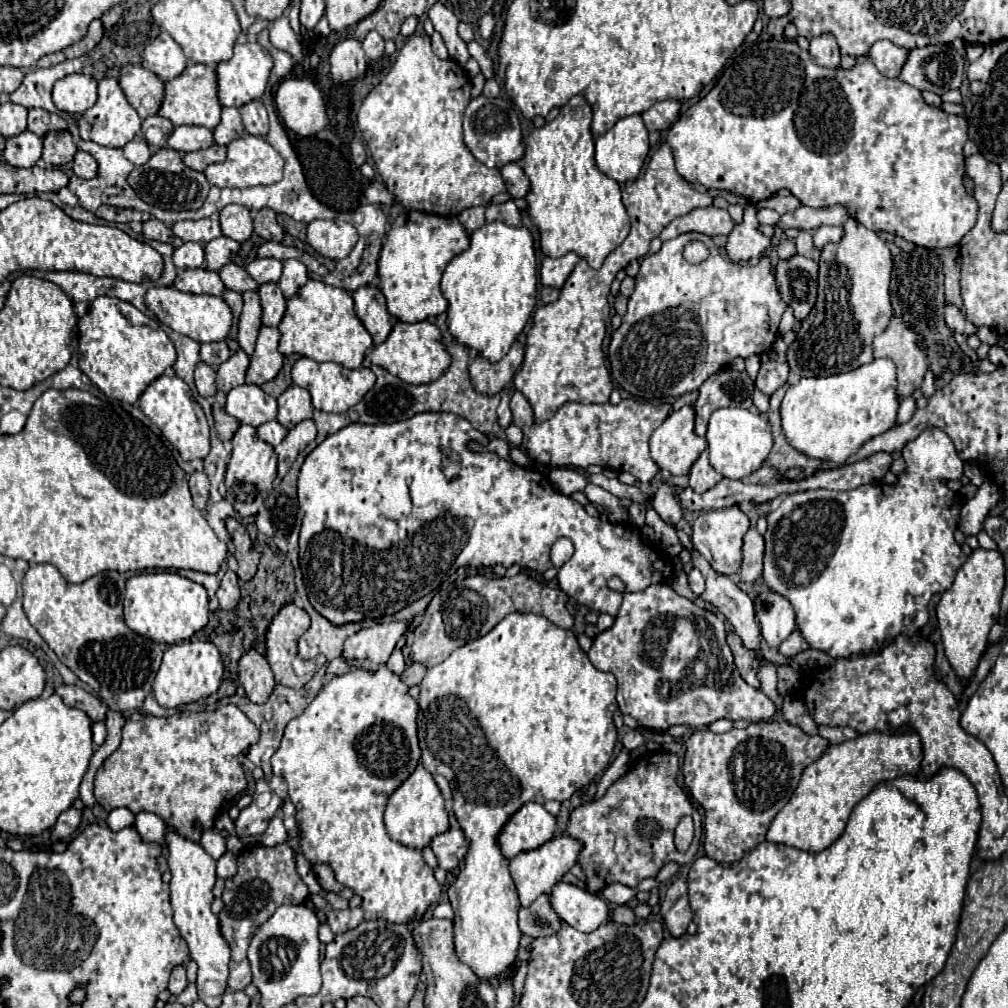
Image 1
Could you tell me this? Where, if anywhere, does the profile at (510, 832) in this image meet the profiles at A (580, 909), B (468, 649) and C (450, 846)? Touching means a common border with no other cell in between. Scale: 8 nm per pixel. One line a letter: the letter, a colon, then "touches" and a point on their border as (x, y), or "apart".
A: apart
B: touches (506, 821)
C: apart

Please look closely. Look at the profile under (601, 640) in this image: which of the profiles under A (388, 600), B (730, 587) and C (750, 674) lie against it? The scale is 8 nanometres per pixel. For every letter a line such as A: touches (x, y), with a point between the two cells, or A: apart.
A: touches (646, 587)
B: touches (721, 616)
C: touches (736, 665)

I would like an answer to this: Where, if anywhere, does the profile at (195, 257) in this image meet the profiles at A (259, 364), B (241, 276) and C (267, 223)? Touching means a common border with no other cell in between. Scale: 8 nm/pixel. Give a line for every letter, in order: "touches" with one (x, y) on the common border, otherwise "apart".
A: apart
B: apart
C: apart

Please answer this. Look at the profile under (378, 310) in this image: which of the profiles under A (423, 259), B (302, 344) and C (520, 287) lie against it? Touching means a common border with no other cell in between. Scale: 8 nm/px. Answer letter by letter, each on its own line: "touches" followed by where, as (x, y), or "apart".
A: touches (386, 302)
B: touches (361, 320)
C: apart

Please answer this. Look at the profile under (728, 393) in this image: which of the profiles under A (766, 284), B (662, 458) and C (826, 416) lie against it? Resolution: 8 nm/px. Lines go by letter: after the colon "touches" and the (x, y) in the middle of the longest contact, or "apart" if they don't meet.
A: touches (710, 375)
B: touches (694, 423)
C: apart

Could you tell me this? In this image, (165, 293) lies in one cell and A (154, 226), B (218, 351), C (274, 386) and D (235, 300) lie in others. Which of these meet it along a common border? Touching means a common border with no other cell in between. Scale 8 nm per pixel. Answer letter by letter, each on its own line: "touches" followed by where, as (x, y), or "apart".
A: apart
B: touches (212, 341)
C: apart
D: touches (227, 305)

